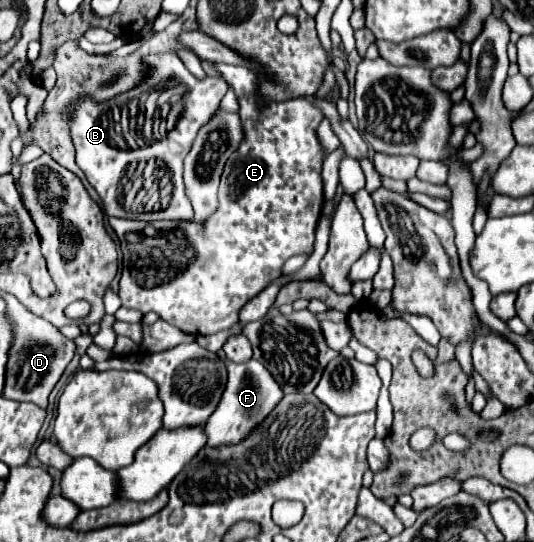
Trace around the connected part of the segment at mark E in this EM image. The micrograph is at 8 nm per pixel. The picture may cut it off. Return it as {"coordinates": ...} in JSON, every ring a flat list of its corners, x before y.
{"coordinates":[[216,63,214,68,235,89,239,97,239,117,243,141,227,159,219,185,219,209,199,225,197,221,129,221,109,219,123,249,123,275,119,297,123,307,141,313,155,311,167,323,189,335,213,335,231,329,237,323,237,311,269,283,281,277,283,263,299,253,311,253,315,227,323,207,321,161,323,151,315,135,323,115,317,107,301,99,265,101,259,93,259,81,245,67]]}

